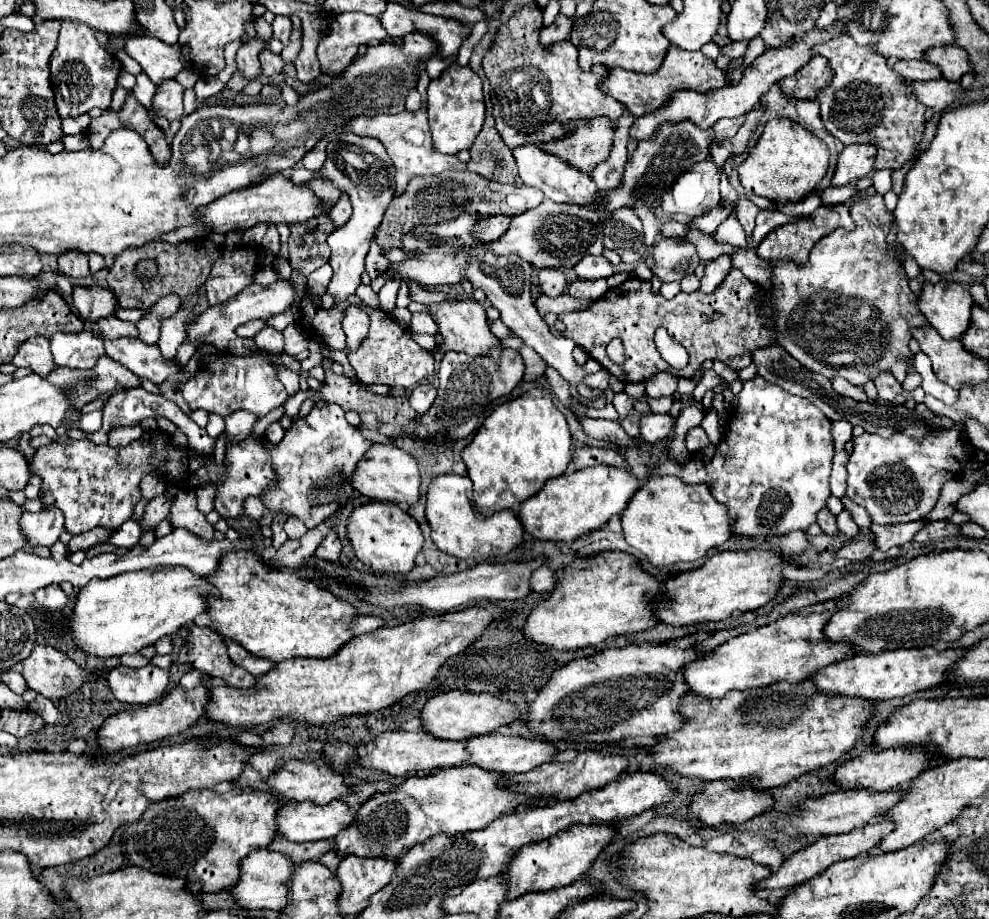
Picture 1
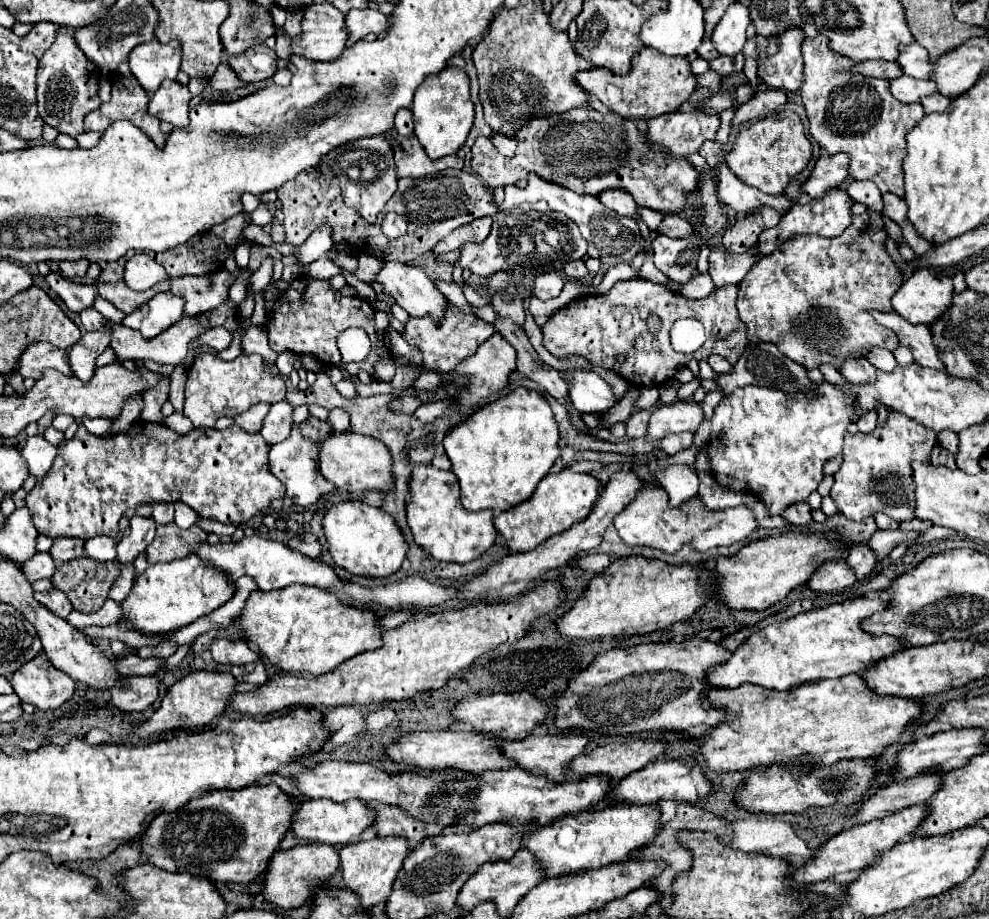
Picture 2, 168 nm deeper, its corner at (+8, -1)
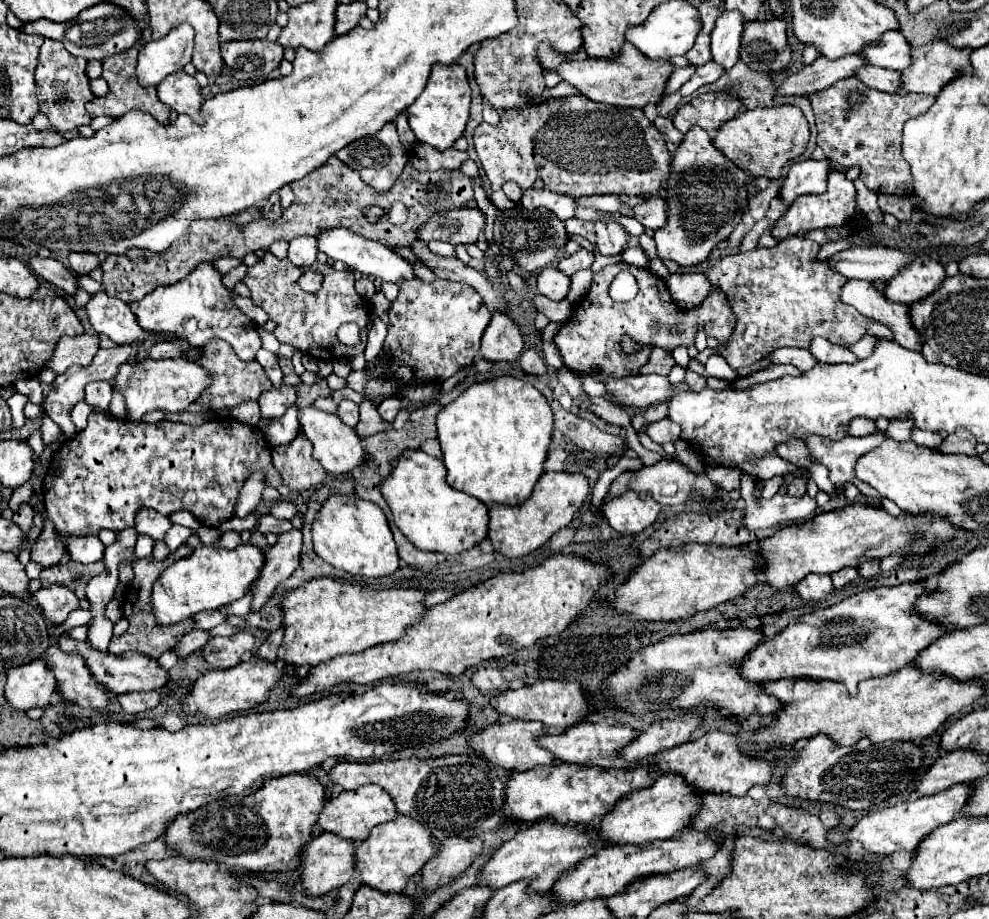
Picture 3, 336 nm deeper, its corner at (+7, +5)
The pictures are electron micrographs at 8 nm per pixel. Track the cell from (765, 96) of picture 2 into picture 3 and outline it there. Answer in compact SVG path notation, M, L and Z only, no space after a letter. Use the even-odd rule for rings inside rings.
M820 55L812 65L806 65L802 71L782 79L778 95L810 95L812 91L820 91L840 79L852 77L860 67L866 65L868 63L862 55L850 55L836 61L824 59Z

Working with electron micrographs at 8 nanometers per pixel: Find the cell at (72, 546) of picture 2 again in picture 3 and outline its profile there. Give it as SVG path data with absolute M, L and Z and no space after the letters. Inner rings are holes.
M50 521L44 523L44 529L36 543L32 545L32 559L40 563L42 567L52 567L68 557L66 543L54 533L54 527Z

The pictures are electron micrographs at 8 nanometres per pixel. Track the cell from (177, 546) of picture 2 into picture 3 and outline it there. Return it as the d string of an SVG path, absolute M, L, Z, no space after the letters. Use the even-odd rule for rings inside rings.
M184 543L184 545L180 545L176 551L172 551L166 559L162 559L162 561L158 561L158 559L154 559L154 557L144 557L144 559L138 559L138 561L132 563L132 569L134 569L134 575L136 575L136 577L134 577L134 581L128 585L126 599L124 599L124 617L128 619L130 627L128 627L128 631L126 631L124 635L114 637L114 639L110 641L110 647L108 647L110 653L122 655L122 653L126 653L126 651L136 651L136 653L144 653L144 655L148 655L148 657L152 657L152 659L158 659L164 651L172 649L188 629L192 629L192 619L186 619L186 621L180 621L180 623L168 625L168 627L158 625L156 619L154 619L154 615L152 615L152 607L150 607L152 583L160 577L160 571L164 571L164 569L166 569L170 563L174 563L176 559L188 557L192 551L194 551L194 549L192 549L188 543Z

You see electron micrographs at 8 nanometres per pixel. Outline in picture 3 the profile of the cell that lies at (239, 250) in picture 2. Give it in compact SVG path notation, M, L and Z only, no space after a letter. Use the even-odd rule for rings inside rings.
M224 257L220 258L212 263L218 271L222 274L222 276L226 275L232 267L237 267L242 264L242 259L234 258L234 257Z

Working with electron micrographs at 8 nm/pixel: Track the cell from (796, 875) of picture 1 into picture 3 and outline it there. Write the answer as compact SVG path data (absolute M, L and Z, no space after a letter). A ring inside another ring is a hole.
M962 783L962 785L952 785L950 789L944 789L924 799L906 801L888 809L872 811L864 815L854 827L844 831L844 843L860 843L866 849L866 853L880 855L880 857L886 857L898 851L914 851L916 843L920 843L924 835L932 833L938 825L944 825L960 815L968 793L970 793L970 785Z

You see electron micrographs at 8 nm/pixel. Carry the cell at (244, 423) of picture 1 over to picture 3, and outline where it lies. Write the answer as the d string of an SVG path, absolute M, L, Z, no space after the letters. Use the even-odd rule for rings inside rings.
M282 385L280 389L270 389L264 391L258 399L260 403L260 415L262 419L276 419L280 415L284 415L284 411L296 401L294 395L294 387Z

